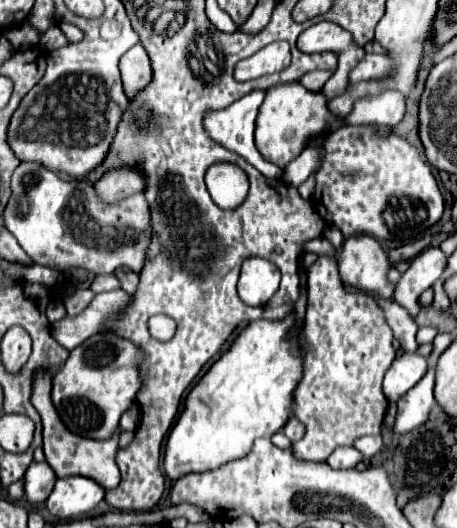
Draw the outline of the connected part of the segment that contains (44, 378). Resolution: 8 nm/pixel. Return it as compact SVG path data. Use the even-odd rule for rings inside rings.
M37 373L35 385L33 385L33 397L31 403L39 411L43 419L43 451L47 457L47 463L53 467L57 477L69 477L69 475L83 475L89 479L95 479L103 489L115 489L121 481L119 467L115 463L117 451L119 451L119 431L105 441L95 441L87 437L77 437L57 417L57 411L51 403L51 375L49 373Z

